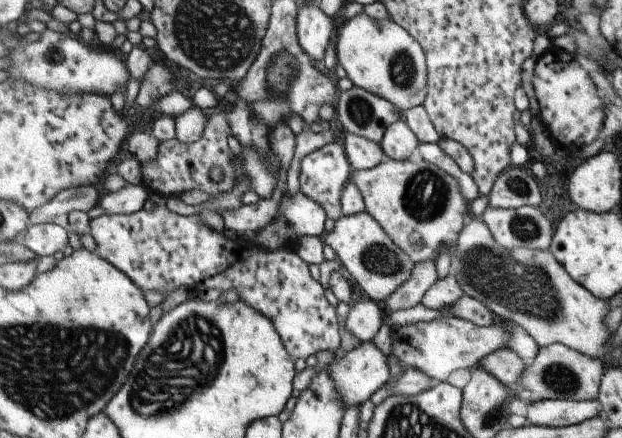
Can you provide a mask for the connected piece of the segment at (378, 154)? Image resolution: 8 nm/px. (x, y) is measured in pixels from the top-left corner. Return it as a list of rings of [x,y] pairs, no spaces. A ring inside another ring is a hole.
[[[346,134],[344,147],[354,169],[372,169],[378,167],[387,158],[379,143],[361,135]]]

